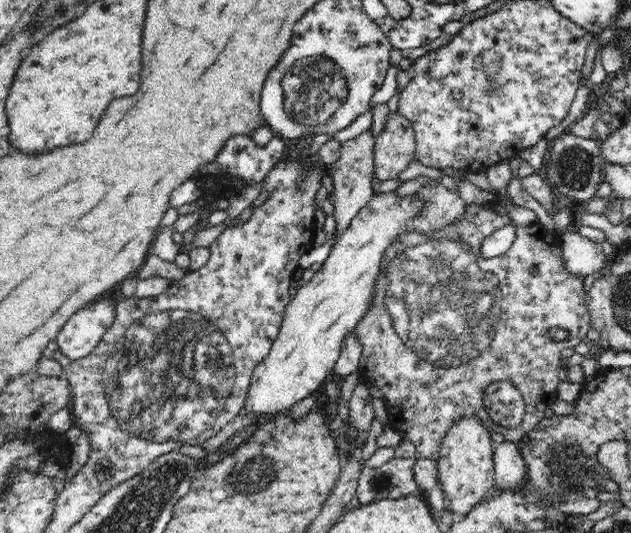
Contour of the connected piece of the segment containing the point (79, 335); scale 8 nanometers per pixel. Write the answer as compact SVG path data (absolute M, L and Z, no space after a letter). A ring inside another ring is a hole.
M102 299L82 306L55 337L60 353L70 361L87 357L100 344L106 329L114 323L114 301Z

